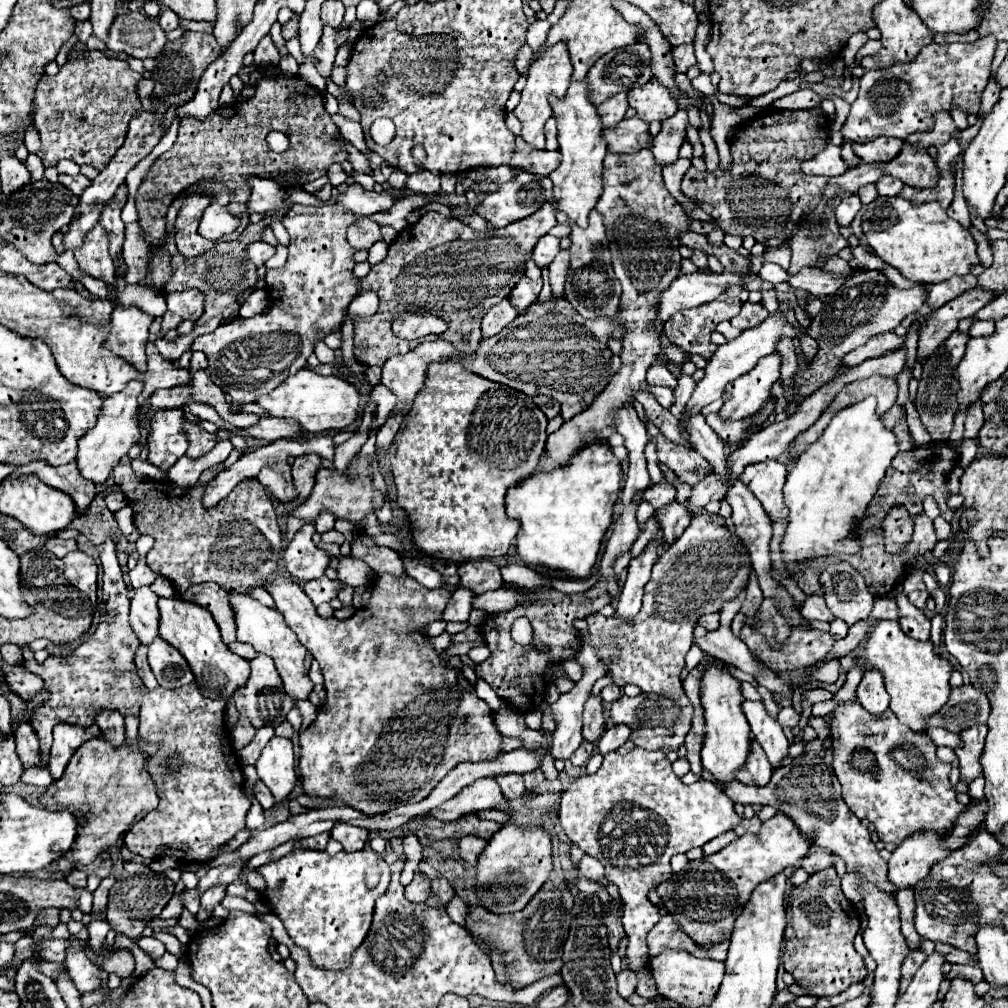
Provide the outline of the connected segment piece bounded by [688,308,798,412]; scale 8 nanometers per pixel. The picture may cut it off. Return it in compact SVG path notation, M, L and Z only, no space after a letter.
M780 308L776 312L772 312L764 322L760 322L756 328L748 328L744 330L738 338L734 338L732 342L726 342L722 346L718 346L718 350L714 352L712 360L708 362L708 366L704 368L706 370L706 376L696 384L696 390L692 394L690 400L688 400L688 410L690 412L700 412L706 404L718 400L726 388L726 384L730 384L732 380L744 376L746 372L750 372L760 358L776 352L776 342L782 338L782 336L788 336L788 338L796 338L798 336L798 330L796 326L786 318L786 312L782 312Z

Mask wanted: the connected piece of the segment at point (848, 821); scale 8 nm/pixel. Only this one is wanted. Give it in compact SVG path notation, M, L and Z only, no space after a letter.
M814 738L804 744L804 752L788 766L780 766L774 770L770 784L766 786L746 786L742 782L734 782L724 786L724 792L740 804L760 804L774 806L778 812L790 816L790 820L798 826L798 830L806 836L812 836L812 842L832 854L838 854L846 862L846 876L842 880L842 892L850 902L858 902L860 894L856 890L858 880L854 876L860 870L870 882L874 882L880 890L896 892L894 884L890 884L886 872L886 862L878 856L878 848L870 838L870 830L860 824L860 820L852 814L852 810L844 804L840 794L840 782L832 772L834 748L826 748L824 740Z

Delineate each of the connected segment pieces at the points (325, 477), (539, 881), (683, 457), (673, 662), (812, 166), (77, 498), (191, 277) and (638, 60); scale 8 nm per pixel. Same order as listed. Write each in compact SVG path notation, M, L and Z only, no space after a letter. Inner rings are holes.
M360 458L360 470L358 470L358 476L354 480L348 478L348 472L340 474L336 470L328 470L328 468L322 468L318 474L316 474L316 484L314 484L314 490L312 494L306 498L306 502L298 504L292 512L286 512L284 514L284 520L288 518L298 518L298 520L316 520L322 510L330 510L336 518L346 518L348 522L352 522L354 526L366 516L366 514L372 514L376 512L378 508L382 508L384 504L384 496L372 488L370 484L370 468L368 468L368 460L366 458Z
M506 824L490 838L486 850L480 854L476 868L476 888L480 890L478 896L488 912L506 914L522 910L538 892L538 888L548 880L548 874L552 870L552 836L540 824ZM488 886L500 886L502 892L484 892Z
M652 422L646 424L646 430L648 430L650 440L656 438L656 444L658 444L658 460L662 464L666 464L670 470L674 470L674 474L682 482L694 486L694 484L698 484L700 480L704 480L706 476L712 474L712 468L710 468L708 460L704 460L696 450L686 448L686 446L678 446L678 444L672 444L670 440L666 440L658 432L658 428Z
M696 514L684 534L654 564L634 624L624 624L616 614L605 617L596 612L586 618L590 632L588 644L594 644L598 656L610 664L608 673L614 676L616 684L636 684L644 692L670 696L682 706L682 714L674 722L672 732L661 726L632 731L630 740L636 746L666 754L684 744L684 736L692 728L694 708L684 694L680 672L684 670L686 652L694 642L694 628L700 616L718 612L726 600L738 596L748 582L750 570L750 556L736 534L730 534L720 522L712 522L710 516Z
M828 144L822 152L818 152L814 158L802 162L804 174L818 174L818 176L840 176L848 170L846 162L840 156L840 146Z
M72 460L64 466L58 466L58 468L44 464L44 462L32 462L32 464L16 468L16 472L12 472L12 476L8 476L8 480L28 476L28 474L36 474L44 484L70 494L78 512L84 512L96 494L96 484L92 484L90 480L80 476L76 460Z
M168 208L168 216L166 216L166 230L168 230L168 240L164 242L164 246L168 248L168 252L172 254L172 264L174 264L174 274L172 278L168 280L168 284L164 286L164 294L170 294L174 290L188 290L188 288L196 288L200 292L204 292L206 296L206 302L204 302L204 314L200 316L200 320L196 322L196 328L194 332L186 334L186 336L178 336L176 340L156 340L156 348L162 356L166 356L168 360L178 360L186 350L190 350L192 342L196 336L200 334L208 334L212 332L214 328L218 328L220 324L224 322L230 322L238 316L238 308L240 304L236 302L236 294L246 290L246 288L252 288L256 286L256 268L246 260L246 246L252 244L252 242L258 242L260 240L260 234L264 230L266 222L260 220L258 224L248 224L244 228L244 232L240 234L240 238L232 240L232 242L220 242L218 246L214 246L210 252L206 254L200 254L198 258L186 258L186 256L180 256L180 252L176 250L176 242L174 242L174 226L170 224L170 208Z
M636 42L636 44L630 44L628 48L608 52L608 56L602 56L600 60L596 60L596 64L588 72L588 82L590 82L590 90L592 90L592 94L590 94L592 104L598 106L618 92L630 92L632 88L642 86L648 80L652 80L652 66L650 64L652 64L652 52L650 52L648 44L644 44L644 42Z

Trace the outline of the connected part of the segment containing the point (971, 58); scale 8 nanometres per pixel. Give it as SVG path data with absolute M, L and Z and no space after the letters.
M994 36L978 38L972 44L928 44L912 62L868 70L860 78L860 94L842 126L844 140L868 142L878 136L906 140L912 132L932 130L932 114L938 110L950 110L950 104L958 104L966 112L978 112L982 90L990 78L994 50Z

